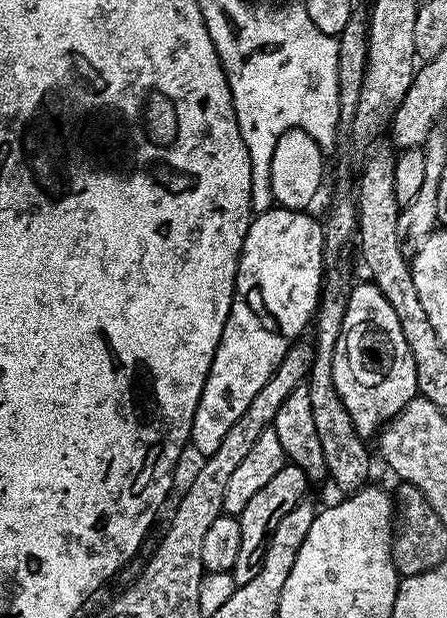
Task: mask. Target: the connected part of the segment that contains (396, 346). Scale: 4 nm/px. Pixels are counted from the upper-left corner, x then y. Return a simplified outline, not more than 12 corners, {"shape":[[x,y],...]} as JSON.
{"shape":[[357,282],[335,390],[366,438],[418,395],[398,315]]}

